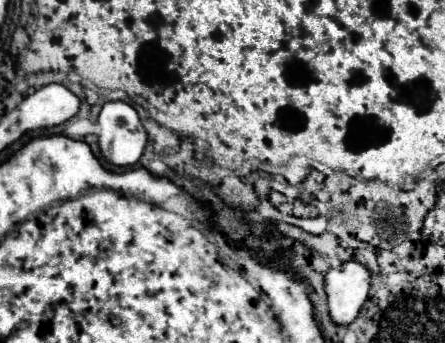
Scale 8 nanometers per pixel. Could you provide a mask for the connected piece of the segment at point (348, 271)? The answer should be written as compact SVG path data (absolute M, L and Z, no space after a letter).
M340 262L326 274L326 294L330 316L336 324L350 324L356 320L360 308L368 300L370 270L356 262Z

